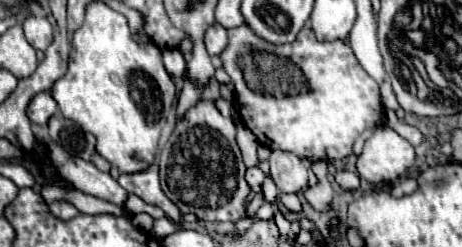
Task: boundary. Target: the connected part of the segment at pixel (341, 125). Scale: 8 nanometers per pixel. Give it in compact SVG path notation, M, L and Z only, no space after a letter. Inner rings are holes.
M243 23L241 27L227 30L228 44L219 56L222 67L232 79L235 89L235 107L245 123L257 137L257 141L269 149L291 151L303 161L333 161L343 159L353 153L355 139L365 129L375 129L383 125L383 105L379 97L379 85L363 71L357 63L347 41L317 41L311 27L303 27L293 43L274 46L257 37L251 28ZM247 52L257 55L243 57L243 73L240 68L241 58ZM287 57L293 57L297 65L293 65ZM295 75L303 75L307 79L307 93L297 97L261 97L253 93L253 89L245 89L245 81L293 81Z

